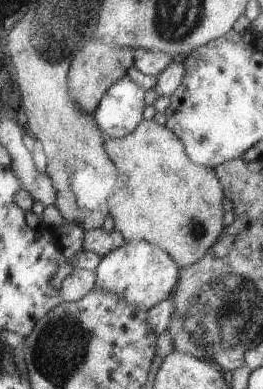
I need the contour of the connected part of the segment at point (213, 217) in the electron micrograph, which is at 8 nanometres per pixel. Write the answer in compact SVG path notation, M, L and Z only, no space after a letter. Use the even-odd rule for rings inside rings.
M144 120L134 133L124 139L105 139L106 151L119 169L122 182L121 193L111 206L114 229L118 230L128 243L149 241L163 247L181 269L190 267L206 257L227 228L224 225L225 189L218 179L217 170L194 163L185 149L185 143L166 125L153 120Z

